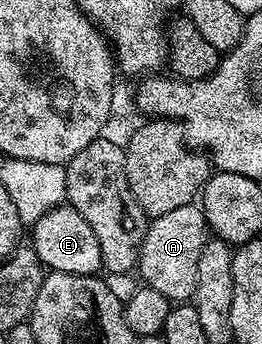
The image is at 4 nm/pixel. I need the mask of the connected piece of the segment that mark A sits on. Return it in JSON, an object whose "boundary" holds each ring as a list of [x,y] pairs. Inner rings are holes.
{"boundary":[[[198,205],[173,208],[173,212],[151,218],[139,249],[137,274],[142,285],[161,292],[172,304],[190,303],[197,292],[197,263],[208,237],[207,221]]]}

